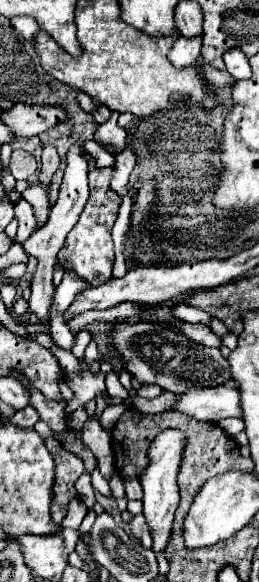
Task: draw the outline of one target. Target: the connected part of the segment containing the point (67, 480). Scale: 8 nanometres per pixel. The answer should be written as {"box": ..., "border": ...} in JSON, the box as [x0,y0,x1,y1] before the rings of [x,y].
{"box":[45,437,85,525],"border":[[[55,437],[45,439],[47,449],[55,457],[55,485],[53,485],[53,499],[51,499],[51,521],[55,525],[61,525],[61,521],[67,515],[67,503],[69,499],[77,497],[75,491],[75,481],[79,475],[85,471],[83,459],[77,455],[71,455],[69,451],[63,449],[63,445]]]}

